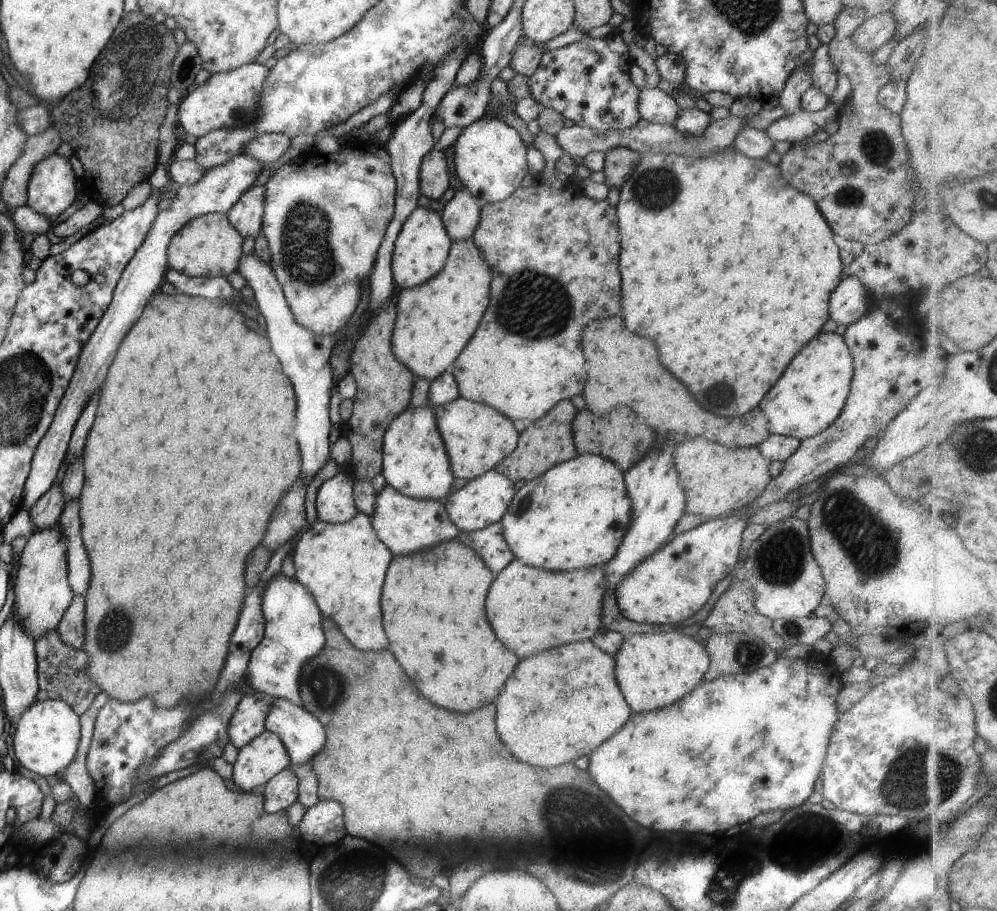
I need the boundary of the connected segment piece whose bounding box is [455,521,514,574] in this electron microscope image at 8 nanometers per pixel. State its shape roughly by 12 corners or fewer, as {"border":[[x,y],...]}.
{"border":[[499,521],[455,538],[475,550],[493,574],[514,559]]}

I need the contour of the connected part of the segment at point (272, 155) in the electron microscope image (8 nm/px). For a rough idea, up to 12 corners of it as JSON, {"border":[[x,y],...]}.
{"border":[[266,133],[243,144],[241,154],[267,164],[287,150],[290,137]]}

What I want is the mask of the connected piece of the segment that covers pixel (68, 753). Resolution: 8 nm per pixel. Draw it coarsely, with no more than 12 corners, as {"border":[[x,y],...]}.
{"border":[[61,699],[33,701],[15,720],[12,749],[29,772],[73,760],[78,714]]}

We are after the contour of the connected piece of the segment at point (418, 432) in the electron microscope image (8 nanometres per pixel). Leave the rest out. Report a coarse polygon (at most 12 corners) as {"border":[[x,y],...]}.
{"border":[[431,404],[382,436],[387,485],[443,500],[454,476]]}

